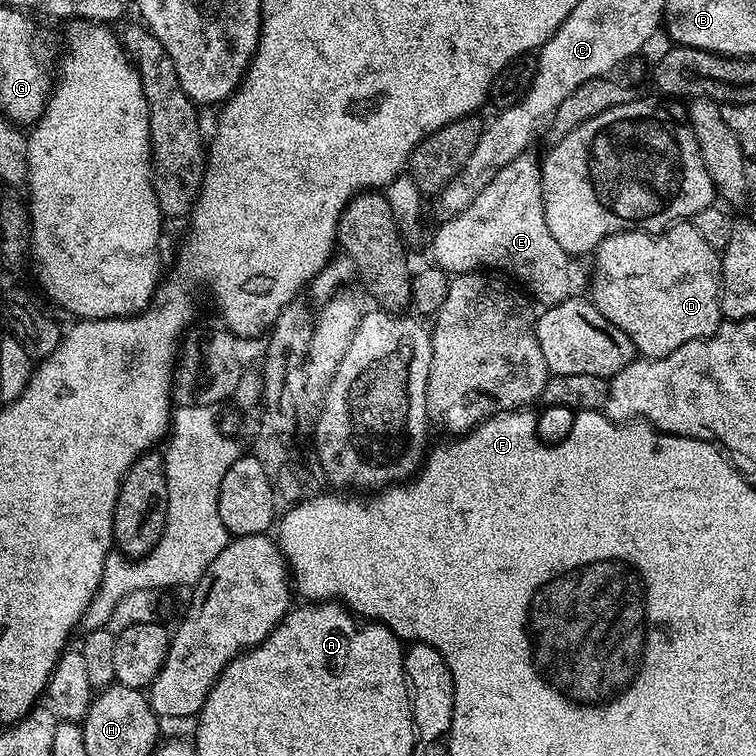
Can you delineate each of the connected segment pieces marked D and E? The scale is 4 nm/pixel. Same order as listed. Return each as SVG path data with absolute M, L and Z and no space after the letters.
M677 222L671 228L659 233L642 232L639 230L618 230L613 236L605 236L596 246L594 253L596 259L596 273L592 276L592 293L590 299L595 304L596 309L610 322L614 322L614 326L618 326L618 330L622 330L622 334L626 334L626 338L630 338L630 342L636 347L637 353L644 358L655 358L665 356L674 350L678 350L678 346L682 346L691 340L703 340L705 336L712 336L720 329L722 323L722 289L720 286L720 257L717 249L713 248L710 242L706 242L706 238L702 238L702 234L698 234L695 223Z
M521 154L492 176L490 182L466 210L448 218L434 234L432 256L435 265L449 274L477 270L502 270L528 286L529 295L542 306L560 304L569 297L568 252L558 244L546 225L542 198L540 160Z

